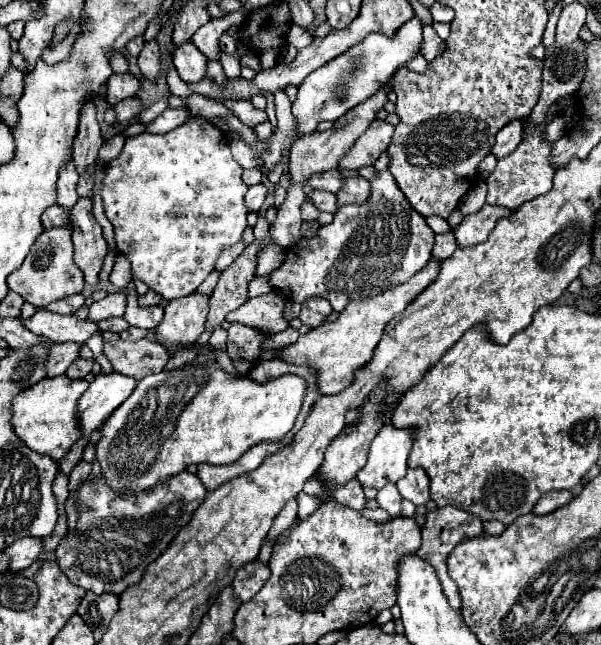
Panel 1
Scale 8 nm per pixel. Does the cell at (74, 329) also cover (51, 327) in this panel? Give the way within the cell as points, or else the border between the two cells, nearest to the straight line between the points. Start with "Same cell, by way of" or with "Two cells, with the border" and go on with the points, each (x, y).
Same cell, by way of (58, 331)

